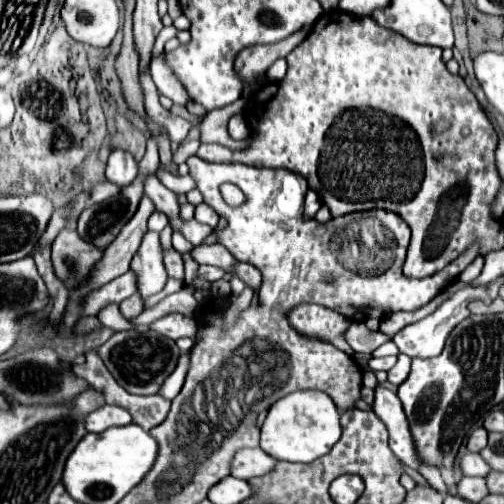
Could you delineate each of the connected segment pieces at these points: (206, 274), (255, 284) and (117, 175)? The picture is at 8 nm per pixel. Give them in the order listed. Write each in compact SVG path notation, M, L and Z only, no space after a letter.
M198 266L198 274L200 278L206 278L206 282L214 282L214 280L220 280L224 278L224 270L222 268L216 268L216 266Z
M236 262L236 264L234 264L234 272L236 272L236 276L238 276L246 286L250 286L254 292L260 288L260 272L258 272L254 266Z
M112 150L108 158L108 168L106 168L106 178L118 186L128 186L136 178L136 160L132 158L130 152L126 150Z

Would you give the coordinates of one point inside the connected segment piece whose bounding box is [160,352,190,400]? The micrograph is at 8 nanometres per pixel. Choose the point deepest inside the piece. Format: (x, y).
(172, 386)

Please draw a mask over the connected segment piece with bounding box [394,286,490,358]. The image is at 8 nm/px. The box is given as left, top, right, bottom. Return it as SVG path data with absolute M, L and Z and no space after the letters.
M478 286L478 288L462 288L458 290L452 298L444 300L436 312L432 312L430 316L426 316L424 320L420 322L414 322L414 324L408 324L406 328L402 328L396 336L394 336L394 342L396 346L400 348L402 354L410 356L410 358L432 358L432 356L438 356L444 348L444 342L448 338L448 334L452 332L452 326L456 326L458 322L462 322L464 318L470 316L470 312L466 310L466 306L472 302L472 300L482 300L486 304L490 304L490 298L486 294L486 288L484 286Z

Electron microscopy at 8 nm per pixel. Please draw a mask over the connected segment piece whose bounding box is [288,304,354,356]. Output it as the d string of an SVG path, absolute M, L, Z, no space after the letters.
M300 304L288 310L288 322L298 332L328 338L328 342L332 342L338 350L346 352L348 356L354 354L352 348L342 338L344 330L350 326L350 320L336 314L334 310L326 310L318 304Z

